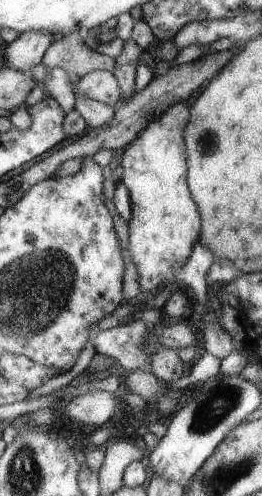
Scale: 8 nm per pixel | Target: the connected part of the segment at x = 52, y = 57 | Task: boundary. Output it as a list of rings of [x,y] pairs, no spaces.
[[[79,30],[64,35],[62,41],[52,43],[42,64],[49,68],[61,67],[66,73],[80,77],[93,69],[111,70],[114,73],[116,59],[91,49],[83,39],[84,35]]]

